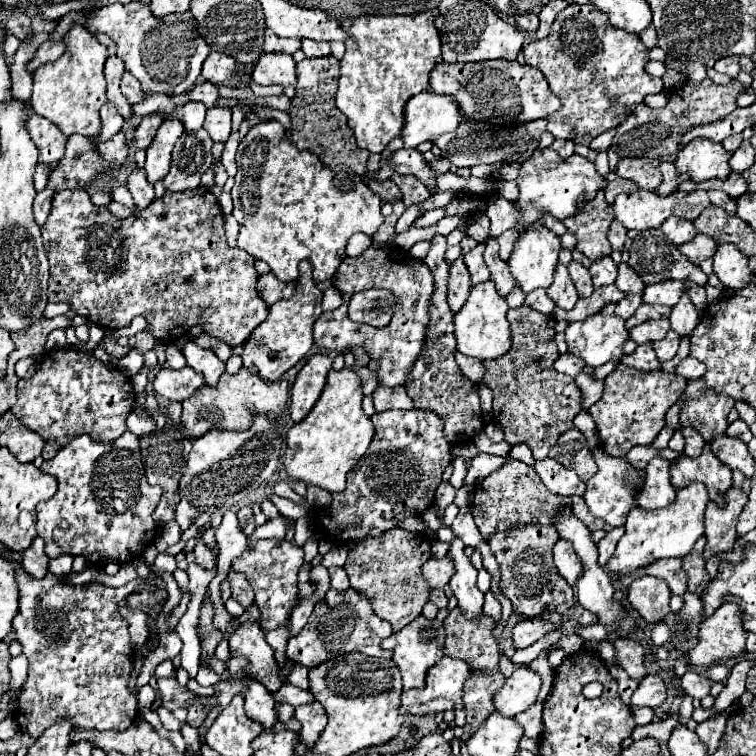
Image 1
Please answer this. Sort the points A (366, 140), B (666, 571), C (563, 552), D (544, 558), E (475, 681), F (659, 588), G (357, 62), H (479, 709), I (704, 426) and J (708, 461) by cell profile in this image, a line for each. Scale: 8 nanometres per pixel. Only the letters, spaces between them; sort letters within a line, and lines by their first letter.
A G
B
C
D
E H
F
I
J

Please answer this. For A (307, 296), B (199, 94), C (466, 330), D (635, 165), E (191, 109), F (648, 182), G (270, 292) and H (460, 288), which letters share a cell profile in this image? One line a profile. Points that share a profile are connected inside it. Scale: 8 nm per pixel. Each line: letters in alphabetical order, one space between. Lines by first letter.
A
B
C
D F
E
G
H

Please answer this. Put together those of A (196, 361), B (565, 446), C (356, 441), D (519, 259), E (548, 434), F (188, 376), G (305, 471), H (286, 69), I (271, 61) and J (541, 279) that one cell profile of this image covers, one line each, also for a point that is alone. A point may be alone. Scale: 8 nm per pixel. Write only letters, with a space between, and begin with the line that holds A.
A
B
C G
D J
E
F
H I

